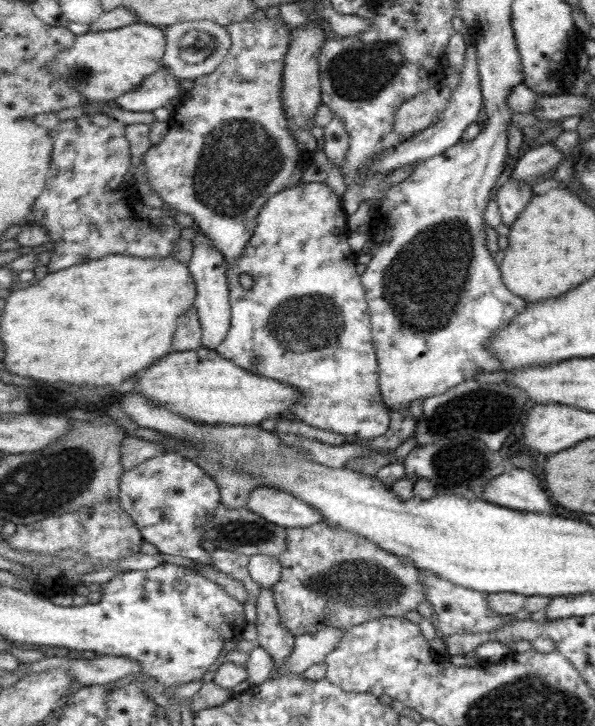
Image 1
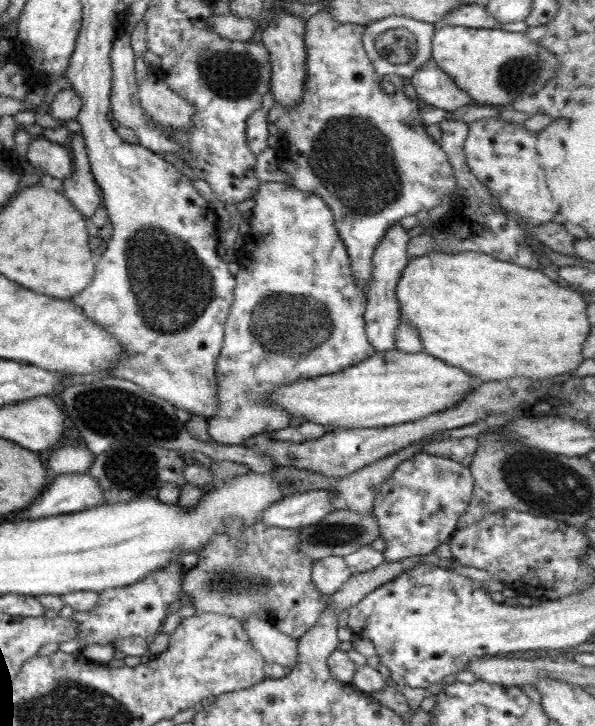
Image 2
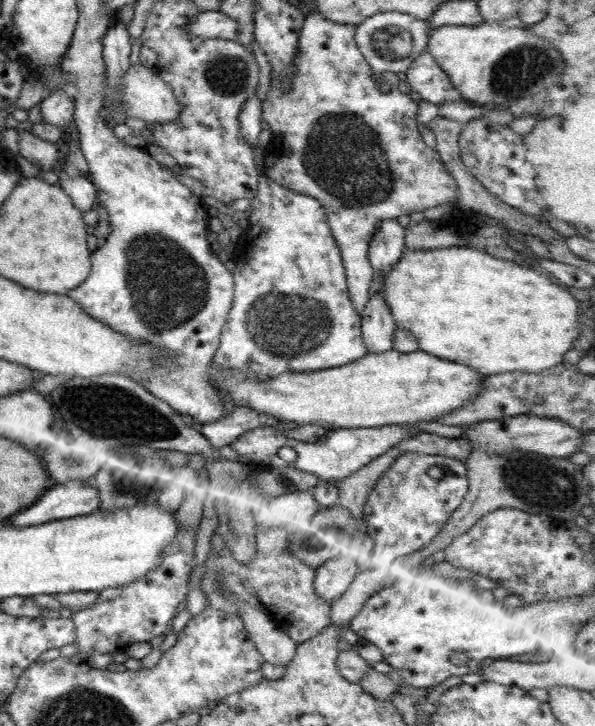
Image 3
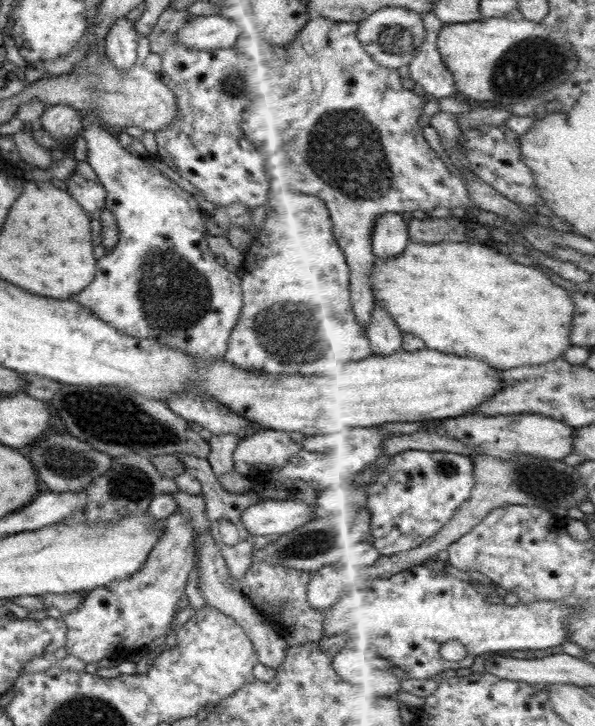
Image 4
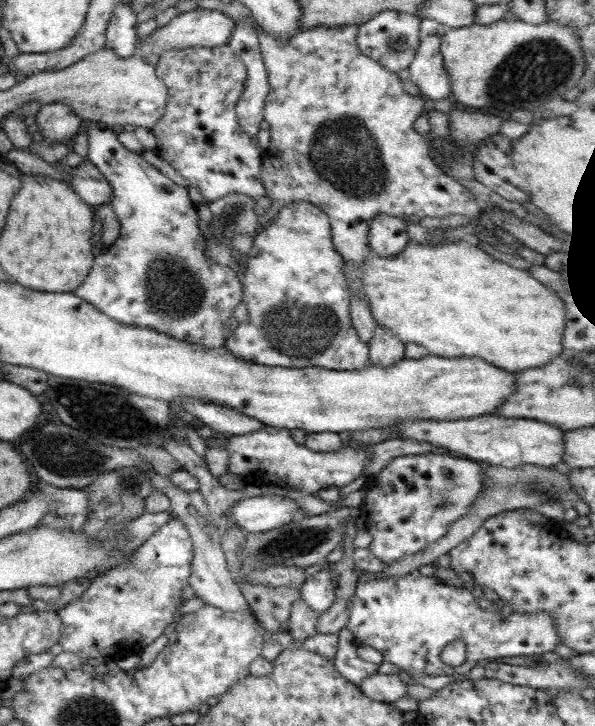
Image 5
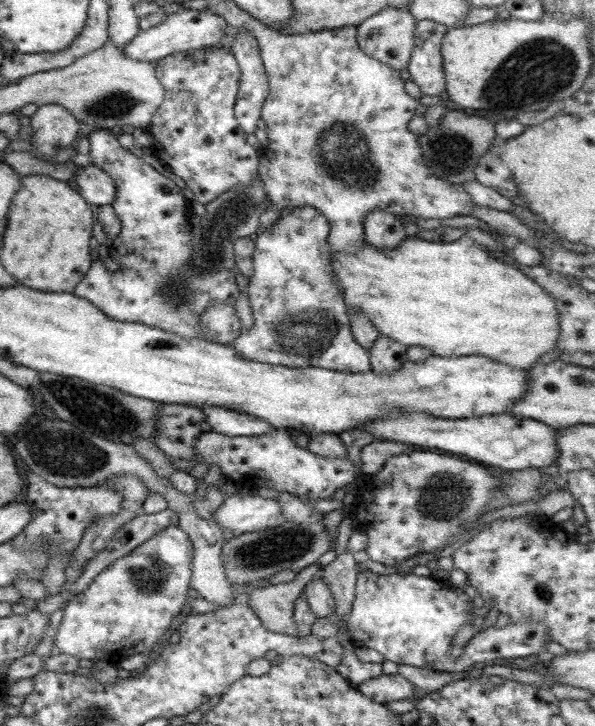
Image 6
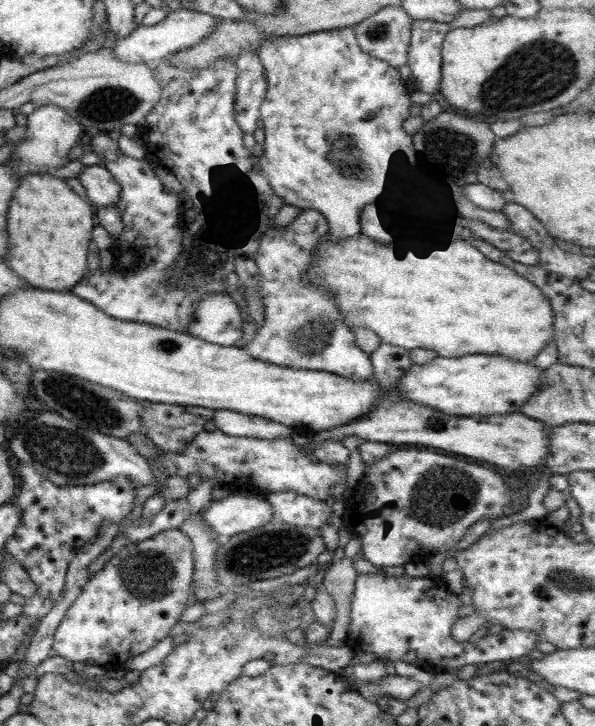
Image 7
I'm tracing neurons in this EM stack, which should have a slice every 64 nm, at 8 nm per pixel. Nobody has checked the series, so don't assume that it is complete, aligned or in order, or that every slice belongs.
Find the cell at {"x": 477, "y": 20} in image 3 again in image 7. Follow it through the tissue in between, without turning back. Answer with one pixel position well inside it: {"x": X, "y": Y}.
{"x": 421, "y": 4}

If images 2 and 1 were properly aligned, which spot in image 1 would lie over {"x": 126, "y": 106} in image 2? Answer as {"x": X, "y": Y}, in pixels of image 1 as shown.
{"x": 468, "y": 106}

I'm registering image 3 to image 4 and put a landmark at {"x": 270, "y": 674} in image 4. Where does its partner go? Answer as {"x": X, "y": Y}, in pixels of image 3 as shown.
{"x": 274, "y": 671}

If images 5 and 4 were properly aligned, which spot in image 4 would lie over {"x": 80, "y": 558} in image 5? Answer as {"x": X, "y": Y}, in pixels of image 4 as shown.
{"x": 81, "y": 563}

